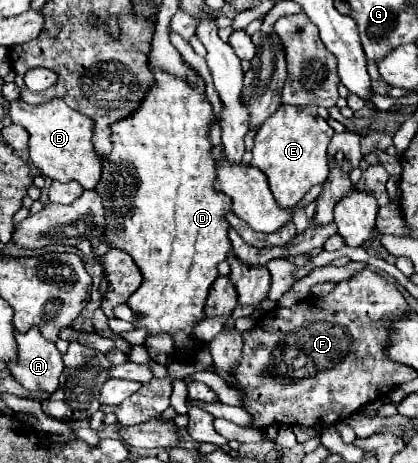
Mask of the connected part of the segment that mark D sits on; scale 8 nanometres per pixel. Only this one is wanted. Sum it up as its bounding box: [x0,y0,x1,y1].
[96,66,232,362]

